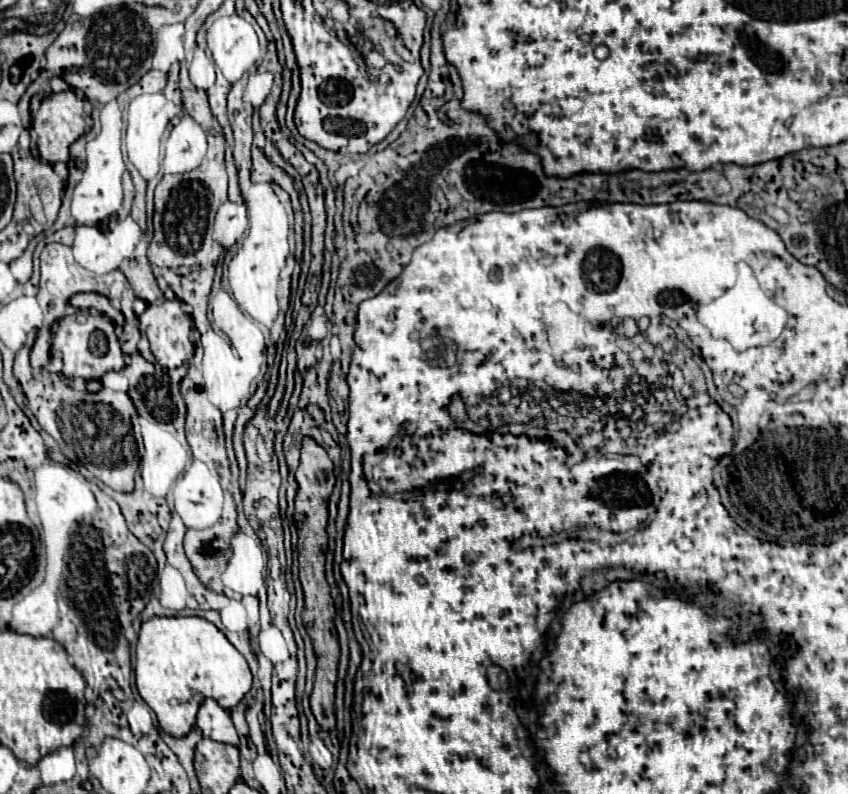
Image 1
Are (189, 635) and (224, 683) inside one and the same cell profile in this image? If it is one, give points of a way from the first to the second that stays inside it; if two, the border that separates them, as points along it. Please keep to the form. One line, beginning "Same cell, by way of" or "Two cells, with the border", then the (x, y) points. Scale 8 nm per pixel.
Same cell, by way of (203, 661)

